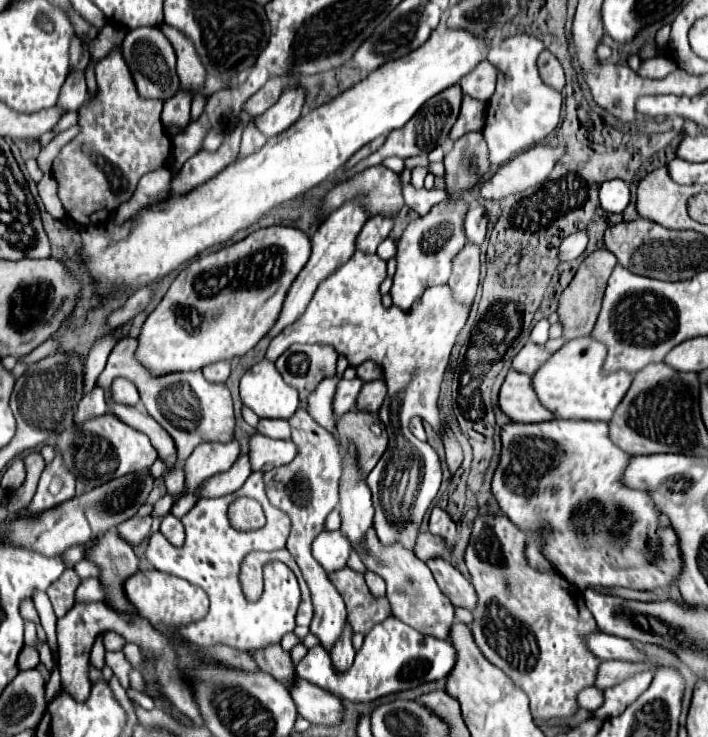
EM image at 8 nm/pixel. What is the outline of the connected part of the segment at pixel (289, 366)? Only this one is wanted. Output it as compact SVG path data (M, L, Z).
M291 345L277 361L275 367L283 379L295 387L301 401L307 401L307 393L323 381L323 377L335 375L337 353L329 345Z

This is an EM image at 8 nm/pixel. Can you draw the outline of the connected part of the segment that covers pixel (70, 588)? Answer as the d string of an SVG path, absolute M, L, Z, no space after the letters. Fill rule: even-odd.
M67 569L63 571L63 577L59 577L59 581L47 589L47 595L53 603L53 611L57 617L63 617L75 605L75 589L79 583L81 581L77 573L73 569Z

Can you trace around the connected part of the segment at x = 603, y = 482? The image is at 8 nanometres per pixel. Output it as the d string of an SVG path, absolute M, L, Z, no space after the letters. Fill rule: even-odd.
M553 419L533 425L507 423L501 427L501 459L491 479L491 493L501 511L523 531L531 533L541 521L551 525L551 533L543 537L543 553L557 571L581 591L589 585L619 585L637 591L667 589L681 571L677 535L671 527L659 527L659 511L653 507L647 493L625 487L623 469L627 463L629 455L611 443L607 423L575 419ZM619 509L629 509L635 521L627 527L623 537L613 539L609 531L617 529Z

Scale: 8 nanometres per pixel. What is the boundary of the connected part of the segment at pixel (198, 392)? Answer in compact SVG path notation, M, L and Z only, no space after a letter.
M123 337L113 347L107 367L103 369L97 385L109 389L115 377L125 377L133 381L141 393L141 401L145 409L163 425L163 429L175 439L177 443L177 457L185 461L193 449L203 441L229 441L235 435L235 413L229 389L219 383L213 385L203 379L201 371L195 373L171 373L165 377L153 377L143 365L135 359L137 339Z

